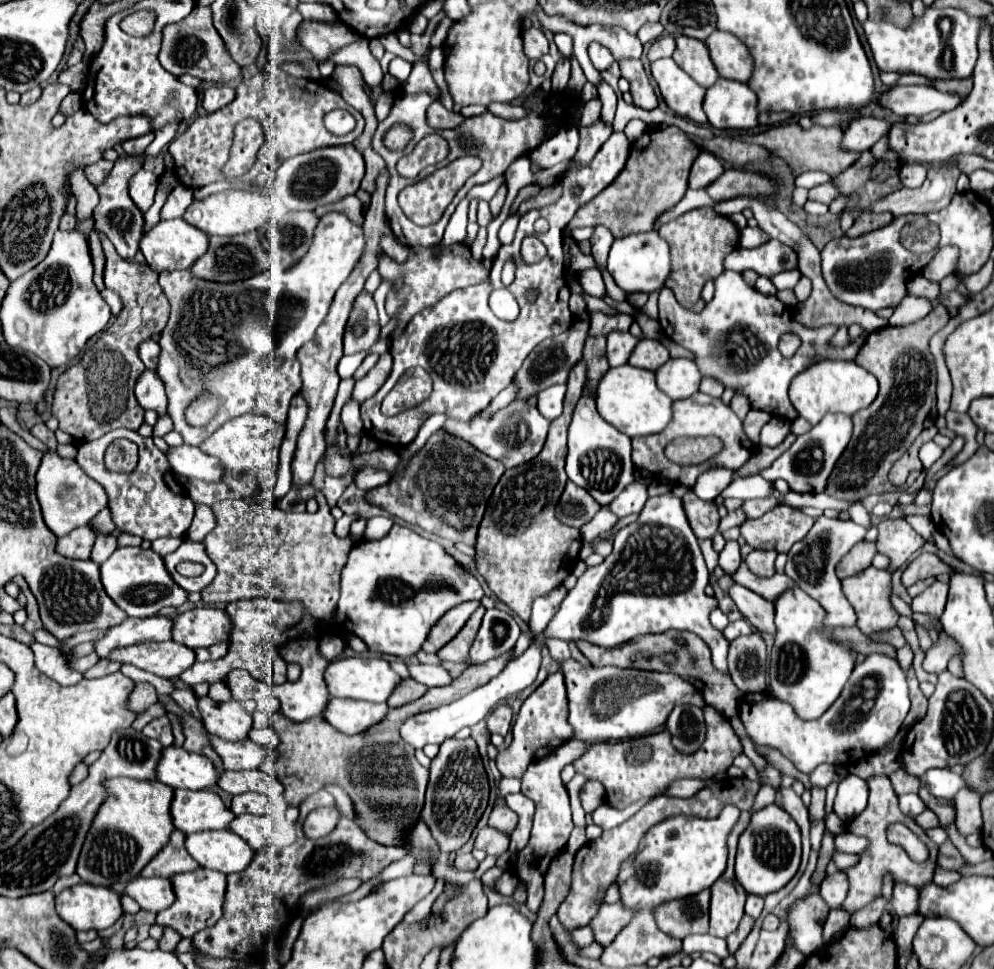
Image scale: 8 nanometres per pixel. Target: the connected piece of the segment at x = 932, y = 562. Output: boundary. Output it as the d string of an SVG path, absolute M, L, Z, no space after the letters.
M920 554L904 570L902 584L908 588L918 580L924 580L928 576L938 576L938 574L944 574L944 572L952 572L952 568L946 566L936 554Z

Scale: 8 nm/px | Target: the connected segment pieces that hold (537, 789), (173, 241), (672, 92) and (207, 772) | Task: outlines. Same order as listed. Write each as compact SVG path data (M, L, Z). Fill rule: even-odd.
M566 742L558 750L554 750L550 756L530 764L522 778L522 792L536 802L536 814L534 814L534 826L530 834L530 842L524 850L520 850L518 860L512 862L512 872L528 884L528 908L532 912L538 912L542 896L544 896L544 874L550 866L550 860L565 849L570 834L574 828L570 798L566 792L566 786L560 780L560 772L566 764L574 760L574 756L580 756L582 750L586 750L590 744L586 742Z
M176 218L176 220L162 220L158 222L148 234L142 236L140 240L140 250L148 262L150 268L154 268L156 272L164 272L164 270L182 270L182 268L190 268L194 264L194 260L198 260L198 256L202 256L208 248L208 236L190 226L186 220Z
M672 58L652 62L652 76L658 82L662 98L670 110L698 124L708 122L702 110L706 90L700 84L696 84Z
M170 746L158 764L158 780L174 790L210 790L216 788L220 772L214 770L214 764L206 756Z

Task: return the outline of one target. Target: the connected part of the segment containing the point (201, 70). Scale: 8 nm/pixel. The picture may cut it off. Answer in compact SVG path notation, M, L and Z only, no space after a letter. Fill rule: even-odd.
M196 6L194 12L186 16L186 20L164 26L162 50L158 54L158 60L174 76L190 74L214 84L228 84L242 72L242 68L238 68L234 60L230 60L230 54L226 52L226 44L222 44L222 36L218 36L218 30L212 24L210 6Z

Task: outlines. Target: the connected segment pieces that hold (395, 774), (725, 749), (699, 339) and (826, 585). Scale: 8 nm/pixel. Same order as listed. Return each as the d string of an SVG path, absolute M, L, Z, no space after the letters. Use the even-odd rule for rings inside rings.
M514 650L506 652L486 664L468 666L468 670L458 676L450 686L444 688L430 688L422 698L416 702L406 704L404 708L394 708L388 716L378 722L374 728L368 728L362 734L348 736L338 732L334 726L326 724L324 718L312 718L306 722L292 722L282 712L270 716L270 724L280 736L280 758L274 762L278 780L284 786L284 796L290 806L300 806L304 798L316 794L326 788L326 784L338 784L354 804L354 822L378 844L394 844L406 846L410 830L420 820L424 792L428 784L428 768L420 766L414 756L414 748L410 748L404 740L400 740L398 726L402 720L410 716L430 712L434 708L446 706L464 694L472 692L474 688L486 684L502 668L512 660Z
M704 708L706 720L706 740L694 754L682 754L674 748L670 740L670 732L662 730L650 736L640 736L624 742L600 742L592 744L578 760L574 760L574 768L586 780L598 780L606 788L606 804L612 808L628 808L630 804L642 798L654 798L662 794L672 782L682 778L698 778L710 780L716 772L728 770L732 760L742 754L742 742L730 726L730 720L724 718L716 708Z
M724 270L720 276L714 278L714 286L714 298L710 304L704 306L702 312L684 308L682 304L678 304L670 288L662 288L658 300L660 326L664 328L668 338L696 354L696 364L702 376L718 378L728 388L746 394L754 410L764 410L772 416L796 420L798 412L788 398L788 386L792 378L822 360L854 360L864 344L864 338L860 336L844 348L830 346L830 340L836 334L836 326L804 328L802 324L794 322L790 308L786 308L776 296L764 296L748 286L740 272ZM702 330L706 330L706 334ZM786 332L792 332L802 340L792 358L784 358L778 350L778 342ZM738 362L752 364L740 366Z
M820 516L812 530L800 540L796 542L790 552L788 552L788 562L786 562L786 574L798 584L798 588L802 588L806 594L810 594L812 598L816 598L822 608L826 608L828 616L826 616L826 628L836 628L836 626L856 626L856 612L854 608L850 608L850 602L846 600L846 596L842 594L840 588L840 580L834 574L836 564L850 552L850 548L858 542L864 540L868 528L852 522L852 520L840 520L840 518L826 518Z

